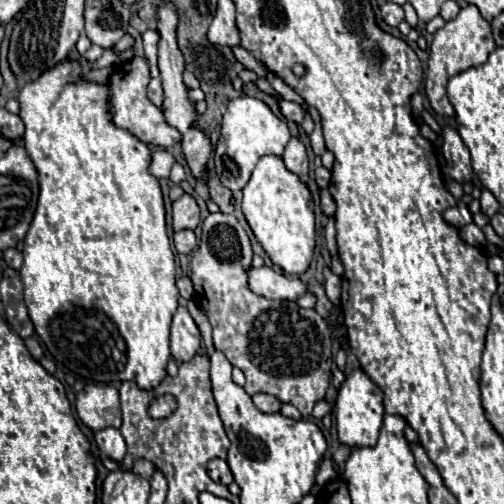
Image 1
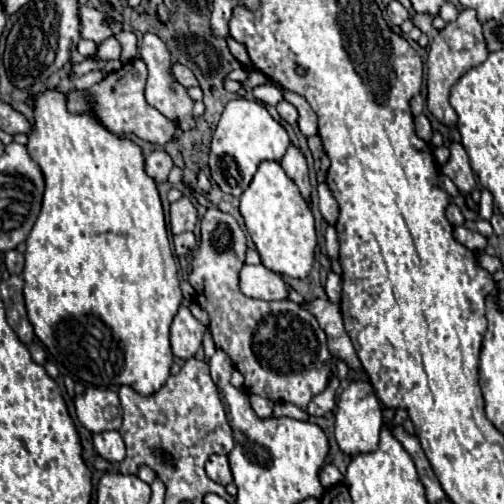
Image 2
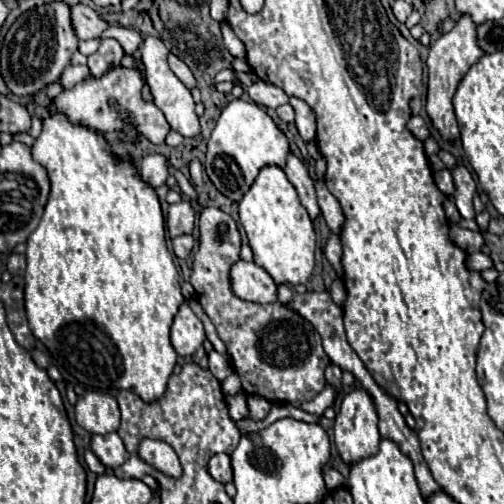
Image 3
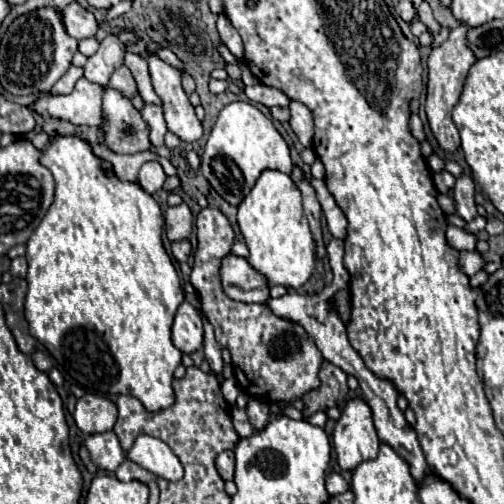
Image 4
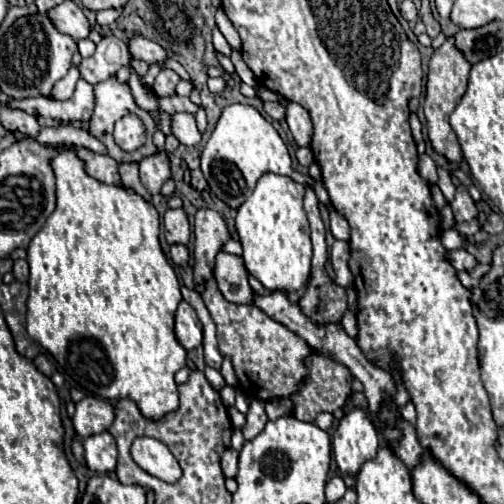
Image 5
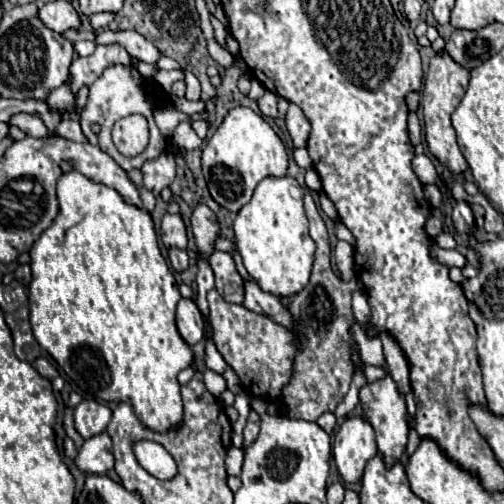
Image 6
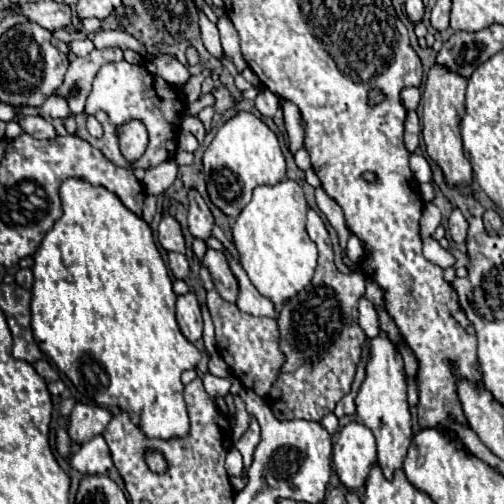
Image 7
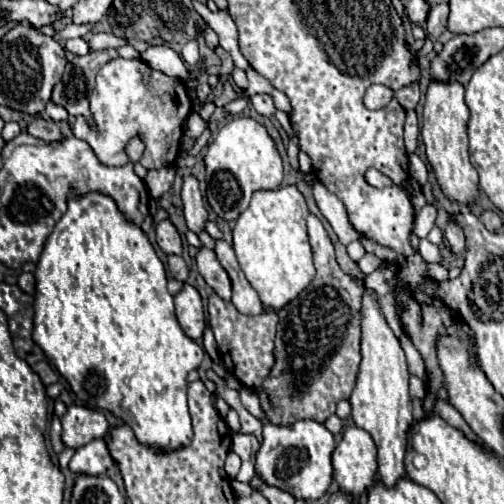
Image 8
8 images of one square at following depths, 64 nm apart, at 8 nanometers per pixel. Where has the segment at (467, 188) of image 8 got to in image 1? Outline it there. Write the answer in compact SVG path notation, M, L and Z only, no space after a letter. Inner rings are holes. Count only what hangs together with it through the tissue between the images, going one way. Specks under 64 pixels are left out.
M468 4L460 10L460 14L446 22L444 28L440 28L434 34L434 44L430 46L430 60L428 60L428 74L426 74L426 96L434 108L434 112L444 114L444 116L452 116L454 108L446 96L446 84L448 78L468 70L472 66L480 66L484 64L484 60L488 60L488 54L494 50L494 40L492 40L492 26L488 20L484 20L478 12L478 8L474 4Z

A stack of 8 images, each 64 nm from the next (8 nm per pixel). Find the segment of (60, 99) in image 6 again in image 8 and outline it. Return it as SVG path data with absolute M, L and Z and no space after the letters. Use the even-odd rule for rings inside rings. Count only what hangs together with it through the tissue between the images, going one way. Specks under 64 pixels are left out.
M52 100L46 104L46 110L44 110L54 122L58 122L58 120L66 120L68 118L68 112L66 112L66 108L60 108L60 104L52 104Z

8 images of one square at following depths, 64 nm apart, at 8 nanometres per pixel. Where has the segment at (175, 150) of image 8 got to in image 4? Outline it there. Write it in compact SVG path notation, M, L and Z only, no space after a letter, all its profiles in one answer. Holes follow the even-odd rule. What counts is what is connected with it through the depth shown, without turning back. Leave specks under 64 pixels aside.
M106 90L104 100L104 132L106 144L110 150L118 154L136 154L150 148L148 128L140 116L140 112L132 106L128 98L124 98L116 90ZM130 128L130 134L126 132Z

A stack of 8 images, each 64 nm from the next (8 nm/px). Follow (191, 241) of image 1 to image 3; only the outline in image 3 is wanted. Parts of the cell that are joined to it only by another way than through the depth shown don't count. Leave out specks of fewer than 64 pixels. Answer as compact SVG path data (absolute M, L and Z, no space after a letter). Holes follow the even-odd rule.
M192 234L176 236L176 238L172 240L172 248L174 248L174 254L176 254L178 258L186 258L186 256L190 254L192 246L194 246L194 238L192 238Z

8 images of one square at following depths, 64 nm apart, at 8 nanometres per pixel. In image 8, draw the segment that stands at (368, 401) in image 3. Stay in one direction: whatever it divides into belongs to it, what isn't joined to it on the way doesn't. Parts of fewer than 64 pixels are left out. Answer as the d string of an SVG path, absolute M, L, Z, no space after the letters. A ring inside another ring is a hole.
M362 428L344 430L340 444L332 452L334 478L350 496L358 496L374 484L376 476L376 444Z

